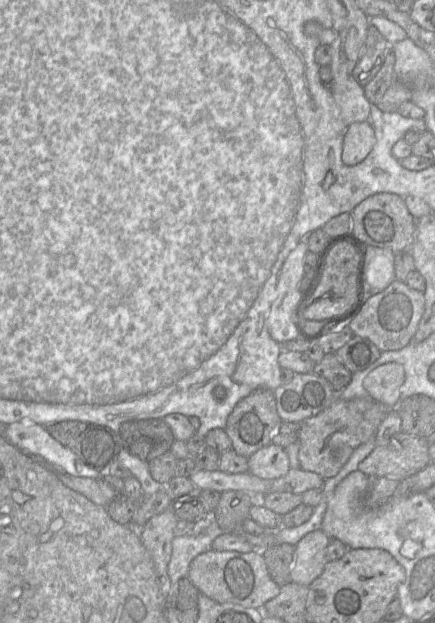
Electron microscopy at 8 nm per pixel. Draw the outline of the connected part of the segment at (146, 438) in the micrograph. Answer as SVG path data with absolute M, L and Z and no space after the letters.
M163 418L123 422L119 427L118 437L123 449L146 464L170 453L176 440Z

